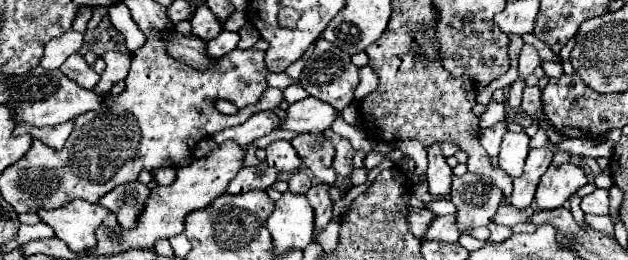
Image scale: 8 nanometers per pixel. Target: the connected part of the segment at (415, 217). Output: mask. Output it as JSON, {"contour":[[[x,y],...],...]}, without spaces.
{"contour":[[[410,209],[412,213],[408,215],[408,223],[410,223],[410,231],[418,237],[418,239],[424,239],[426,231],[428,231],[428,223],[436,217],[436,213],[428,211],[428,209]]]}

